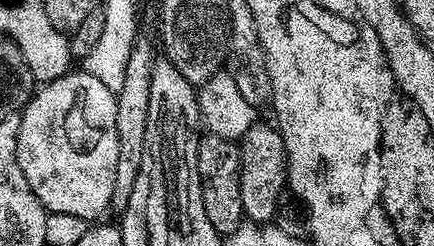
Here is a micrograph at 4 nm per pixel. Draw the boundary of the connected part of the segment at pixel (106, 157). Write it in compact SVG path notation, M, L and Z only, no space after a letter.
M66 72L60 78L56 78L54 82L44 83L34 93L33 97L29 99L29 103L25 106L25 109L20 111L19 117L21 123L19 124L19 136L17 137L19 168L23 168L23 176L31 188L31 192L35 192L35 196L40 200L48 213L67 213L70 216L77 216L86 220L97 220L102 217L100 214L105 209L107 211L110 209L113 200L113 189L115 188L115 164L119 164L119 136L115 132L116 107L117 95L114 91L107 88L107 84L103 84L103 80L99 80L88 72L82 72L82 74Z

